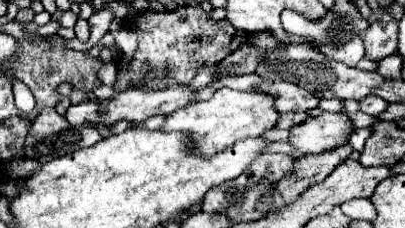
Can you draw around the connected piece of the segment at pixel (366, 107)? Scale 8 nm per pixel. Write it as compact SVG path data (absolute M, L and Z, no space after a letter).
M368 95L368 97L364 97L360 101L360 109L364 113L368 113L368 115L374 115L374 117L378 117L380 113L384 113L386 107L388 107L388 103L382 97L376 97L376 95Z

